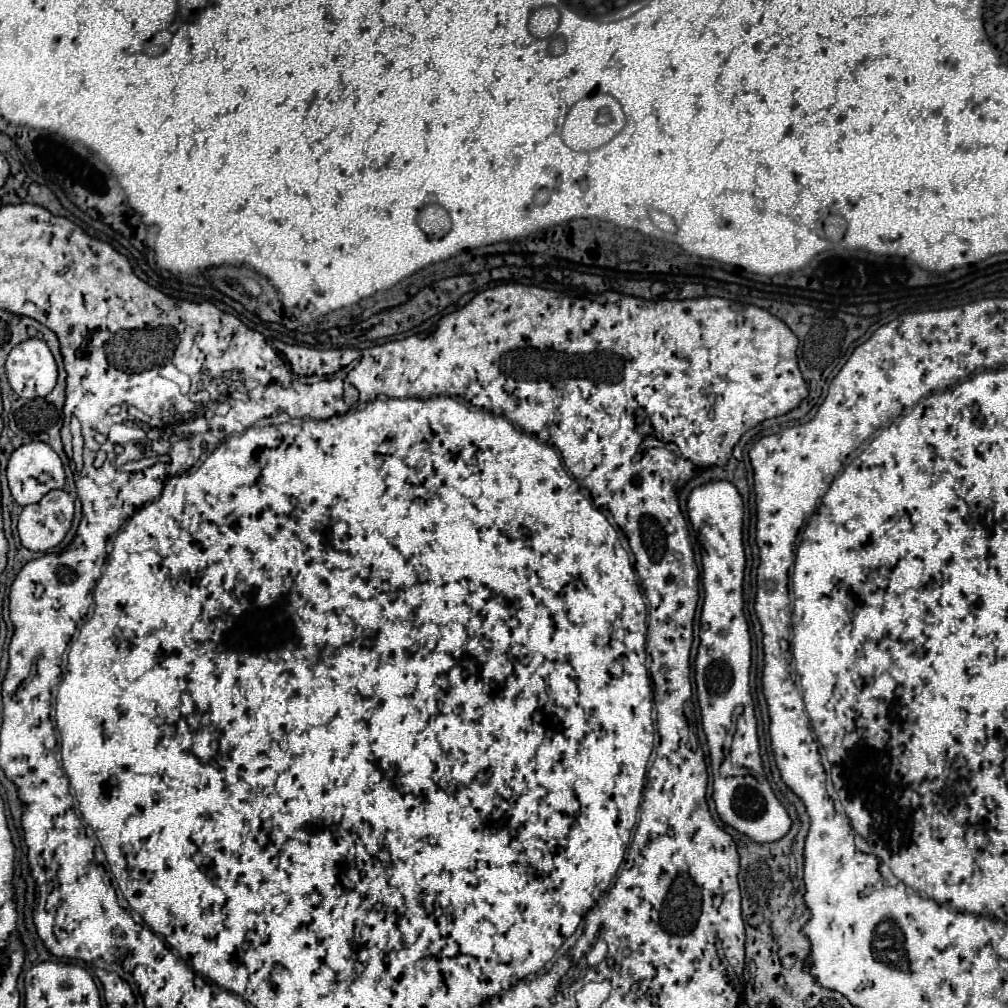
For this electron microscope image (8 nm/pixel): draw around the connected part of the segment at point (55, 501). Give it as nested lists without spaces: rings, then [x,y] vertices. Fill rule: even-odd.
[[[50,490],[40,502],[22,510],[18,534],[22,544],[34,552],[46,552],[62,542],[70,530],[74,502],[64,490]]]

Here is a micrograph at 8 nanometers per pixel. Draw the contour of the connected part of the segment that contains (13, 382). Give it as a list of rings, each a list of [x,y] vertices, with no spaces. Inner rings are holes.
[[[30,338],[12,348],[6,360],[6,374],[12,390],[22,398],[50,394],[56,386],[58,366],[44,340]]]

